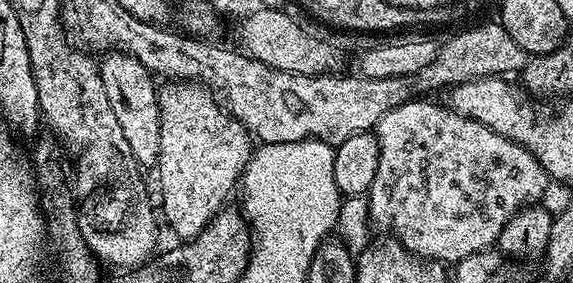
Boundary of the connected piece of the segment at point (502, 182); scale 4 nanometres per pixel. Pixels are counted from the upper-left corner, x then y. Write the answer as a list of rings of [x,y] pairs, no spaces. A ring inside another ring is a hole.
[[[412,101],[385,113],[373,134],[379,142],[377,177],[367,204],[371,223],[390,233],[407,251],[420,259],[444,265],[460,263],[465,257],[494,248],[501,229],[522,207],[535,205],[547,191],[549,176],[532,151],[501,137],[493,129],[461,117],[450,106]]]

